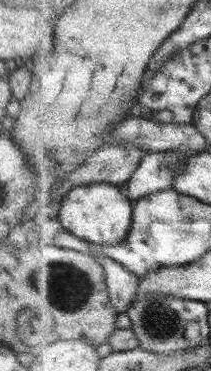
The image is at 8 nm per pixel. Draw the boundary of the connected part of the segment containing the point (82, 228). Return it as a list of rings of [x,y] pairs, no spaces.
[[[92,183],[69,191],[61,201],[58,219],[80,239],[97,245],[122,245],[133,229],[134,202],[120,193],[120,187],[108,183]]]

